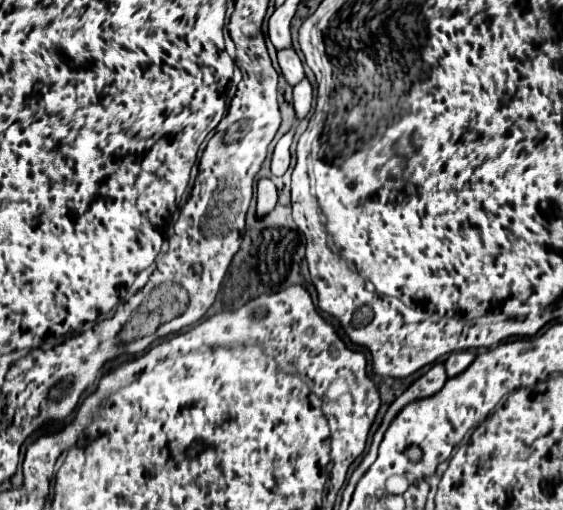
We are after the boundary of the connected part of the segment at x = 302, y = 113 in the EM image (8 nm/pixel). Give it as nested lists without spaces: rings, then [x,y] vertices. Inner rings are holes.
[[[304,78],[300,84],[294,86],[294,110],[296,110],[296,120],[308,118],[308,112],[312,108],[312,86]]]

